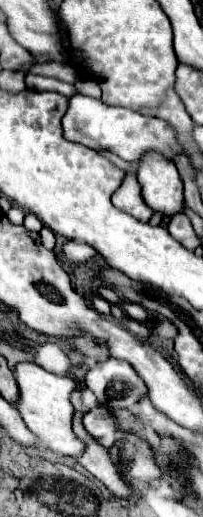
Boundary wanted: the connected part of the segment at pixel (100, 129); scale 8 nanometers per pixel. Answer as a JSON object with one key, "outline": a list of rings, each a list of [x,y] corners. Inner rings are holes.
{"outline":[[[74,94],[68,100],[68,110],[62,120],[62,126],[64,126],[64,136],[68,140],[80,142],[92,150],[110,150],[120,158],[124,158],[126,162],[138,162],[138,158],[148,150],[156,150],[168,156],[170,160],[174,158],[174,154],[182,152],[182,146],[178,144],[176,134],[168,122],[160,118],[144,116],[130,108],[108,106],[102,100],[82,96],[82,94]]]}

